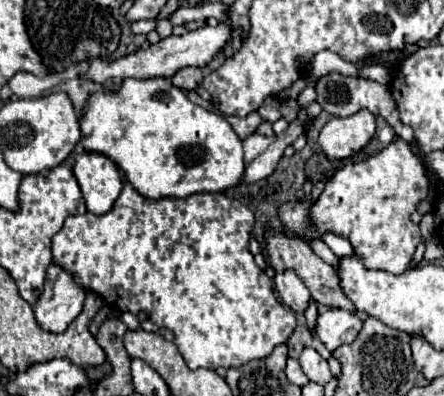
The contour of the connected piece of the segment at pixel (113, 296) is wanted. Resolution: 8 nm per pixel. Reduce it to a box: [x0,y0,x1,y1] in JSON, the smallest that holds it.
[51,182,295,370]

